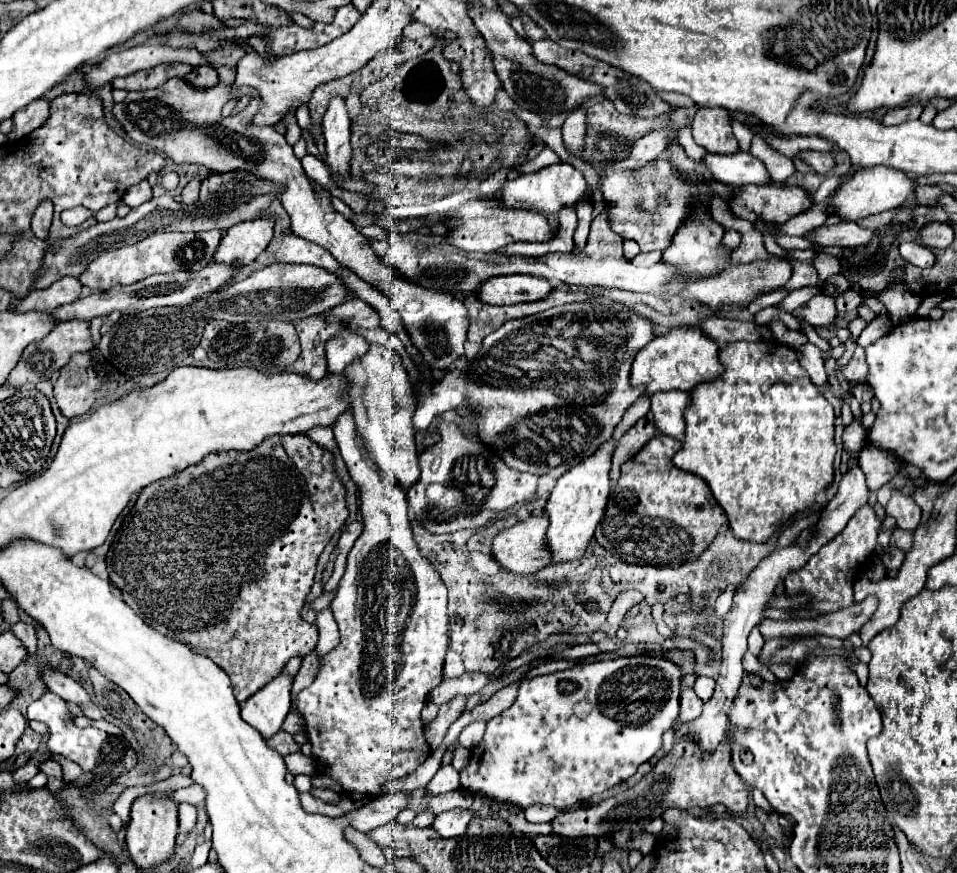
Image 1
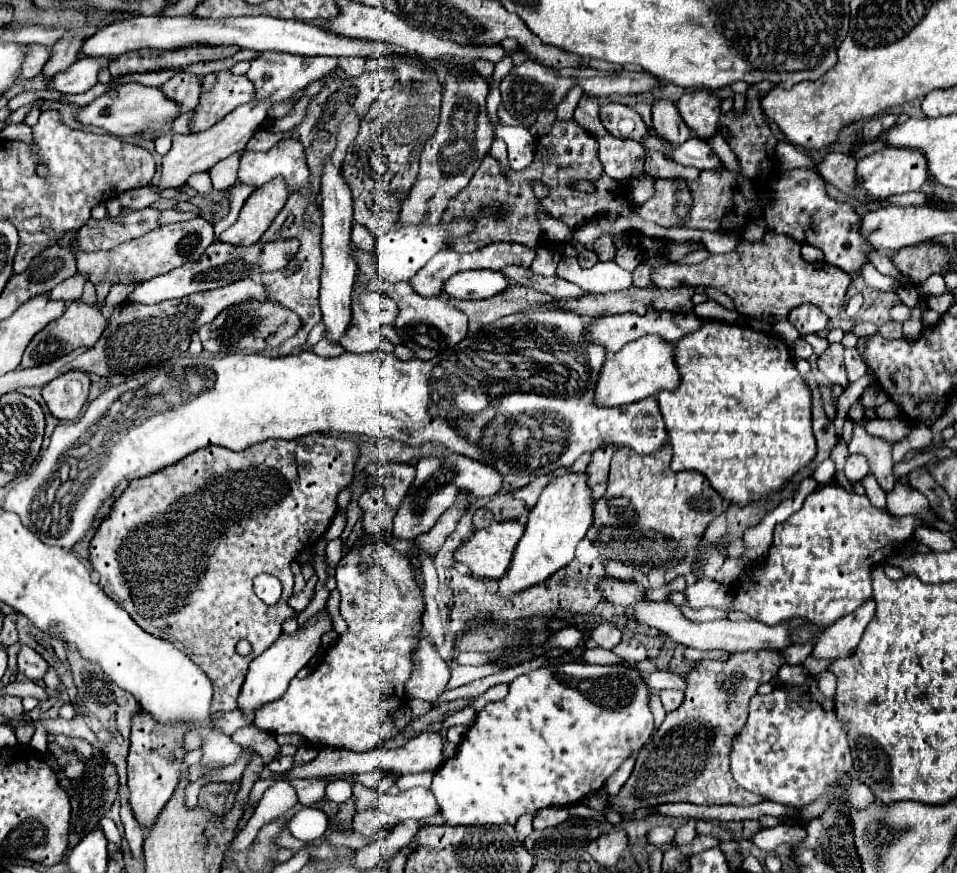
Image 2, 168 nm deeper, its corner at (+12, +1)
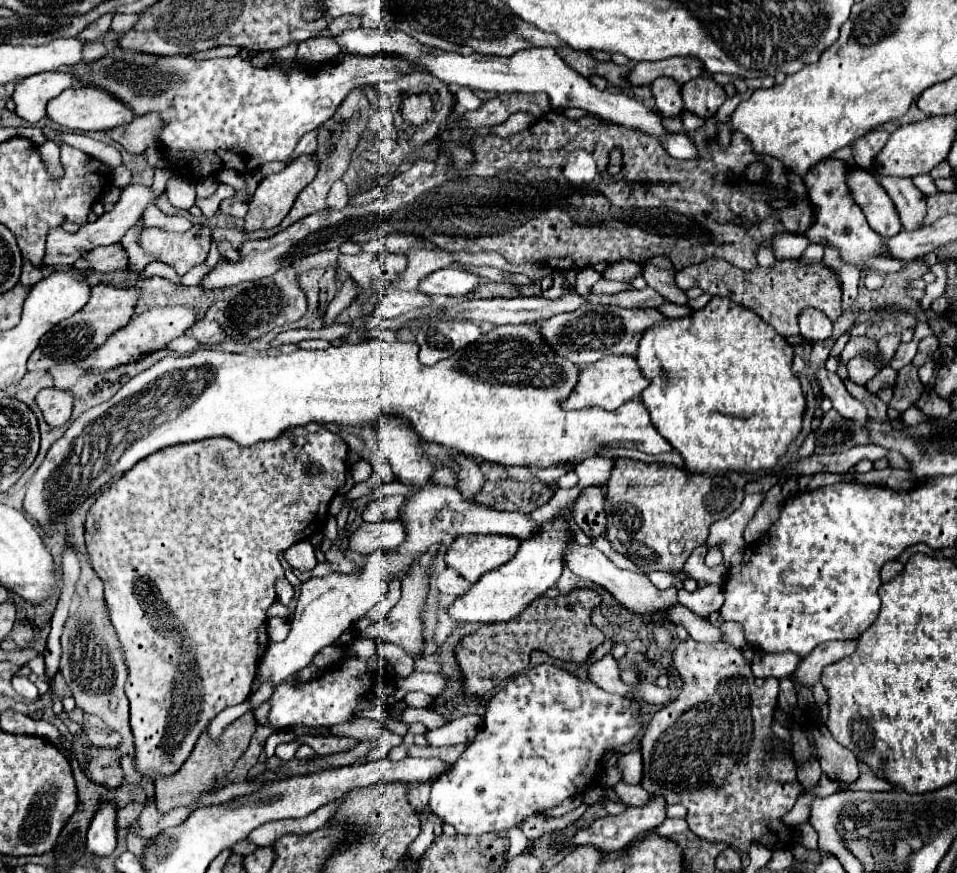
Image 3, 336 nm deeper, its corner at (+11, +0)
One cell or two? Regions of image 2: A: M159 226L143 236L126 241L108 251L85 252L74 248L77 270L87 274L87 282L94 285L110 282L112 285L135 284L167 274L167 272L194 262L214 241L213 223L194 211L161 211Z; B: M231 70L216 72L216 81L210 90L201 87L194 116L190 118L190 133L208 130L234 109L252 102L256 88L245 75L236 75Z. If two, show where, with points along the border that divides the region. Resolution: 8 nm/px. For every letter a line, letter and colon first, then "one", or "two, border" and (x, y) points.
A: two, border (199, 216), (184, 221), (159, 225)
B: one

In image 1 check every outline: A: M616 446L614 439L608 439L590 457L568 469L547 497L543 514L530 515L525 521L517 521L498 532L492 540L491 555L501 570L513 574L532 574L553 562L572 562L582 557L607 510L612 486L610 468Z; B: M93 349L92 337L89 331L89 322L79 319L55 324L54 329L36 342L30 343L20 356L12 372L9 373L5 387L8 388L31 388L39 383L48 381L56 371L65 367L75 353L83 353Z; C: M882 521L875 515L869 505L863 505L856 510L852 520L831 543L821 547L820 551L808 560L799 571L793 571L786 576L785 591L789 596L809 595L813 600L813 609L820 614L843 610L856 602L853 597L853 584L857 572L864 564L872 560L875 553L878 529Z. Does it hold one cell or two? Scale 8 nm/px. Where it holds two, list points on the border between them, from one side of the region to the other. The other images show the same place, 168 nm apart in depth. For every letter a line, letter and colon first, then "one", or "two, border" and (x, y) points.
A: two, border (544, 512), (548, 519), (544, 541), (553, 561)
B: one
C: one

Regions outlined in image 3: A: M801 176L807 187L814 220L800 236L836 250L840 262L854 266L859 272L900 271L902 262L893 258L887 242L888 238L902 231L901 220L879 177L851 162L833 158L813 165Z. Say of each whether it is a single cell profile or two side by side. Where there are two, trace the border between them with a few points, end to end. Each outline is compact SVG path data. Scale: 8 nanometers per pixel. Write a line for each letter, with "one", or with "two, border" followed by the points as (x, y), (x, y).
A: two, border (851, 163), (845, 170), (844, 178), (849, 196), (862, 211), (868, 224), (887, 238)

